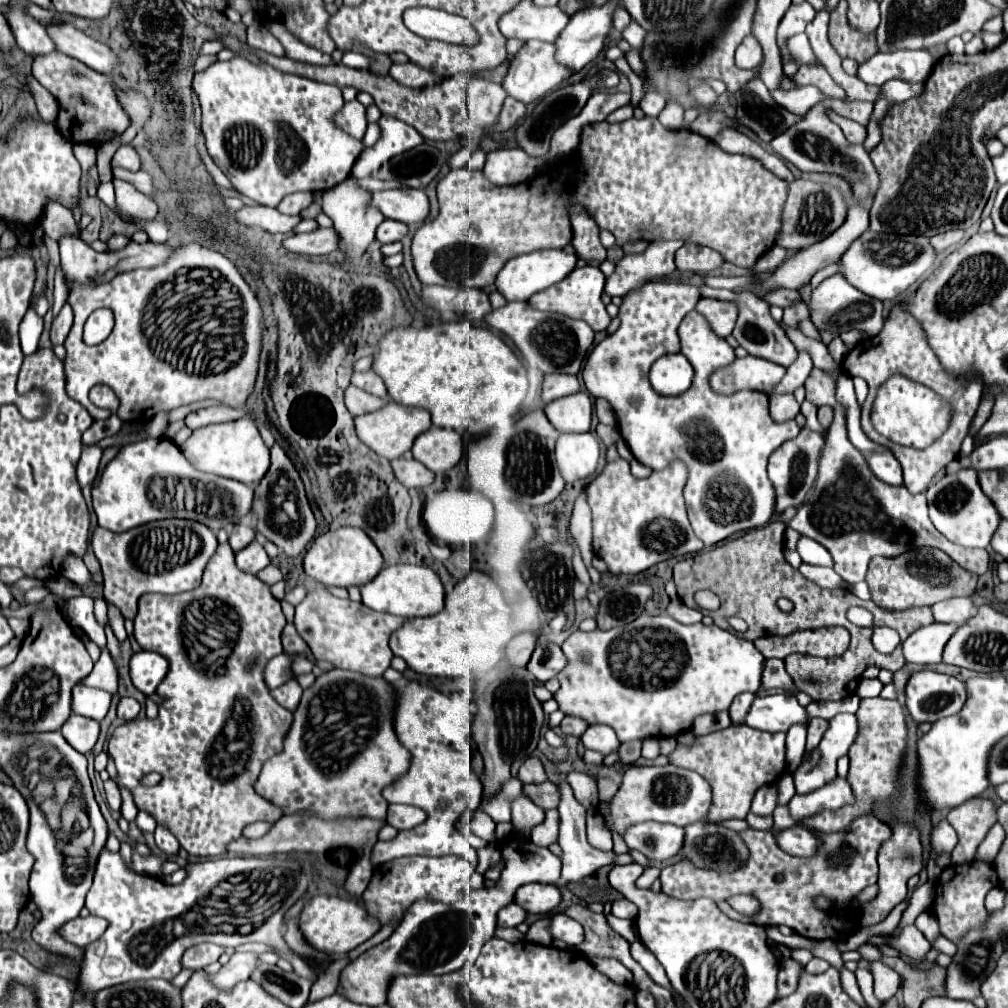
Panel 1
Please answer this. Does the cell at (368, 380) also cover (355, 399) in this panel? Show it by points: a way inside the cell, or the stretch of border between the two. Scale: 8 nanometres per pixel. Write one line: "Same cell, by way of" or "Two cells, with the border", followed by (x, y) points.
Two cells, with the border (351, 384), (364, 389), (364, 391), (369, 391), (372, 395), (389, 398)

